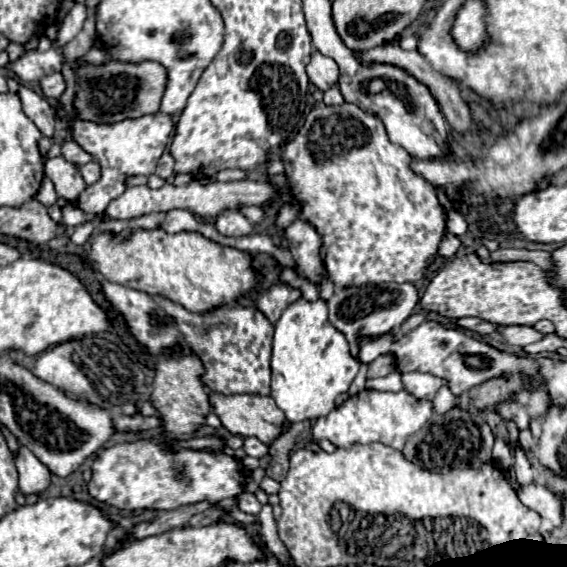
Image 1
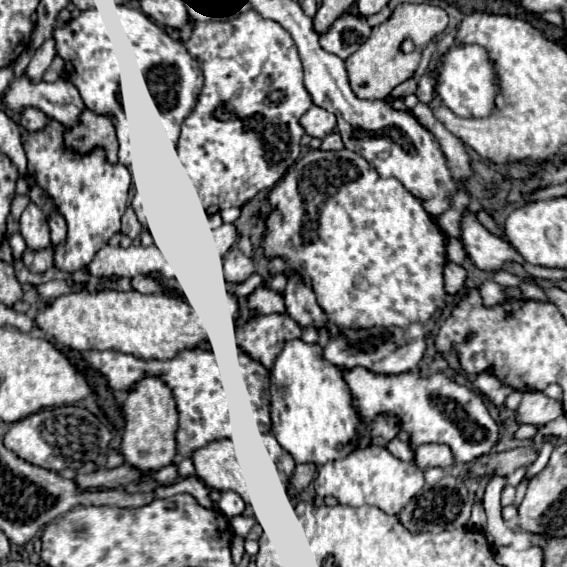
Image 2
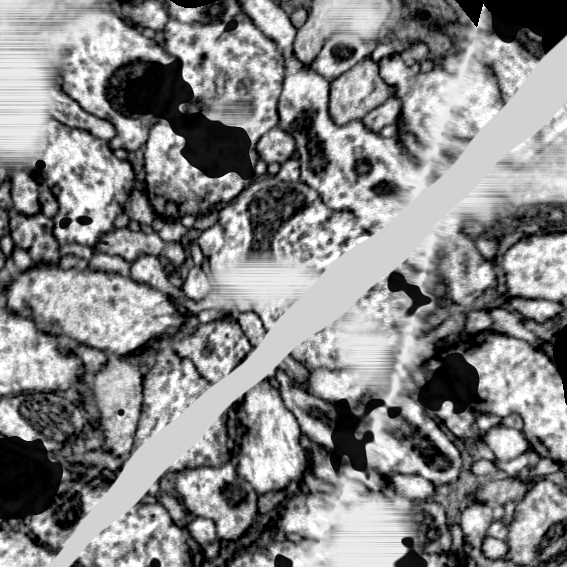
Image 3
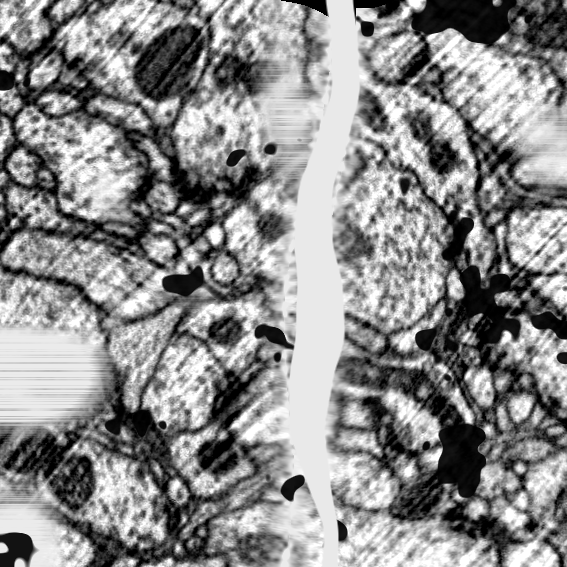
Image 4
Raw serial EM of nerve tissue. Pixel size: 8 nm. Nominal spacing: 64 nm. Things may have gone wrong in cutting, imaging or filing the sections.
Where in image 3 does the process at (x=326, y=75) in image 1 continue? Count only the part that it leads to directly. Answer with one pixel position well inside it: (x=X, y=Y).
(x=274, y=147)

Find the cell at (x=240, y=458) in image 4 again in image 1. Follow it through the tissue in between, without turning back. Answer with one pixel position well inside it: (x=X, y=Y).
(x=246, y=415)

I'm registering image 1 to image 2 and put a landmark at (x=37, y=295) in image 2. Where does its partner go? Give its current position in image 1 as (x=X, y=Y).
(x=68, y=229)

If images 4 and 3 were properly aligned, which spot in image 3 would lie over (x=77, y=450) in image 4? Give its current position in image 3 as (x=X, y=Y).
(x=70, y=476)

